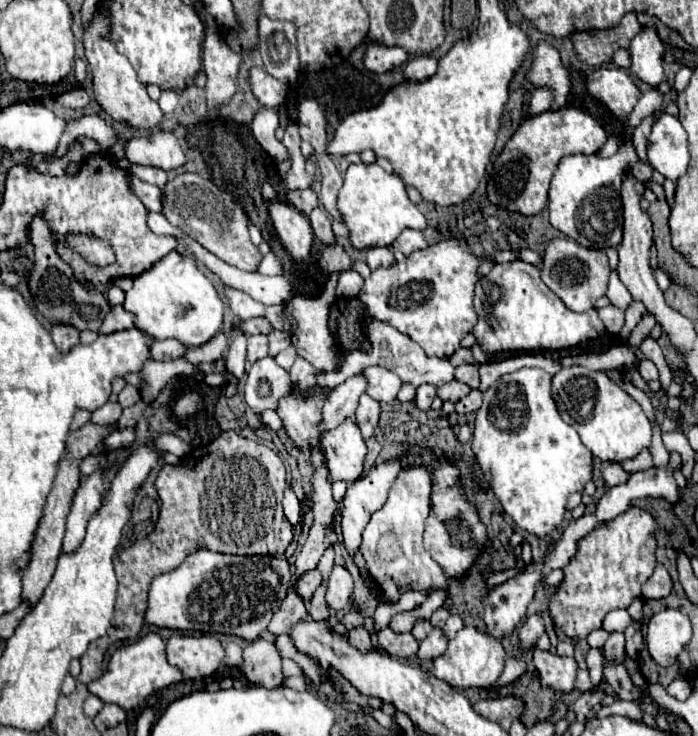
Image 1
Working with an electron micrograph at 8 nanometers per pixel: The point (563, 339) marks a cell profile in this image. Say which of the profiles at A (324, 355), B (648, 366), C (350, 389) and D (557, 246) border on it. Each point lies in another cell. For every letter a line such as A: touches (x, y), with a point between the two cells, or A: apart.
A: apart
B: apart
C: apart
D: touches (559, 296)

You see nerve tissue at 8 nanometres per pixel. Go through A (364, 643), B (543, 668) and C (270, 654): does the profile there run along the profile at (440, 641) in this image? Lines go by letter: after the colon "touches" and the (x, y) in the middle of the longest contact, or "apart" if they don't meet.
A: apart
B: apart
C: apart

